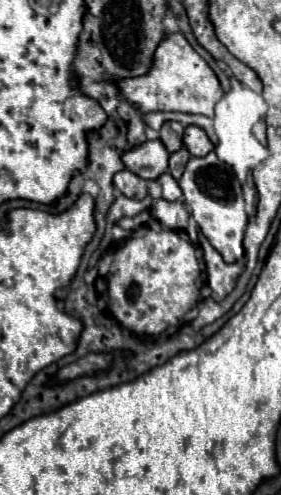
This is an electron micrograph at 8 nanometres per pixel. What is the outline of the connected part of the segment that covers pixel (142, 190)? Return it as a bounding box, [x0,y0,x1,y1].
[113,170,147,200]

